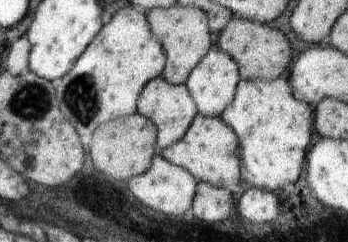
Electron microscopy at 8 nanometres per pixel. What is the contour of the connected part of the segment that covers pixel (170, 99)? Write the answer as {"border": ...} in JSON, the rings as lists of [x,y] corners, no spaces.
{"border":[[[158,76],[151,79],[140,92],[137,113],[148,117],[157,127],[156,147],[158,151],[161,151],[164,147],[174,145],[176,141],[180,141],[180,138],[184,137],[192,120],[198,114],[198,110],[186,84],[174,85],[168,83],[162,76]]]}

